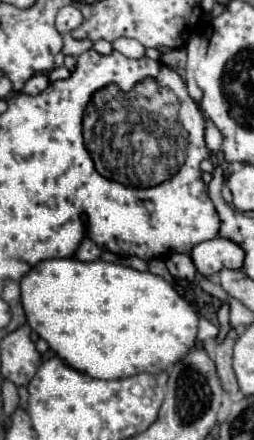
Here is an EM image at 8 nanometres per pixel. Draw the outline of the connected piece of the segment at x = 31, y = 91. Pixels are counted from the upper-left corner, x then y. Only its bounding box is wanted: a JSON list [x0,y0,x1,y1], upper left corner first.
[24,73,48,95]

